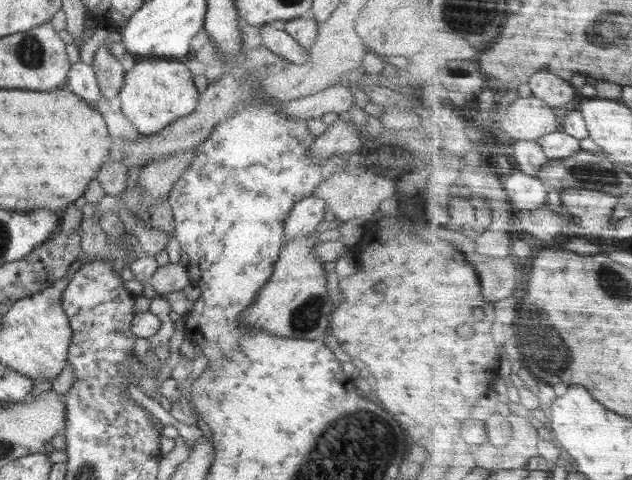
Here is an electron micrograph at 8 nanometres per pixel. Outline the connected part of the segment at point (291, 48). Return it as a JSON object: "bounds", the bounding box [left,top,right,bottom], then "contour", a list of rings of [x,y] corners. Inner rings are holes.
{"bounds":[260,24,311,64],"contour":[[[268,24],[260,26],[260,34],[263,44],[266,45],[276,56],[294,64],[304,64],[308,61],[311,53],[308,49],[299,46],[298,42],[285,30],[277,30]]]}

